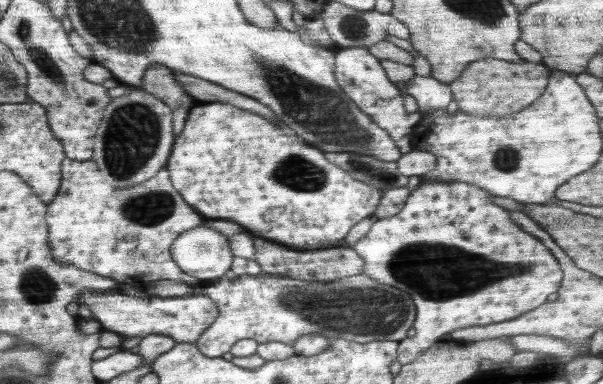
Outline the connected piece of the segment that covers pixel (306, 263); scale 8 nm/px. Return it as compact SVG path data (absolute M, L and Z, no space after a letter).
M255 237L253 242L256 250L253 259L260 265L263 274L327 283L363 273L364 270L364 260L350 246L348 248L326 248L326 250L300 252L300 250L290 250L290 248L272 244L272 242L258 237Z

